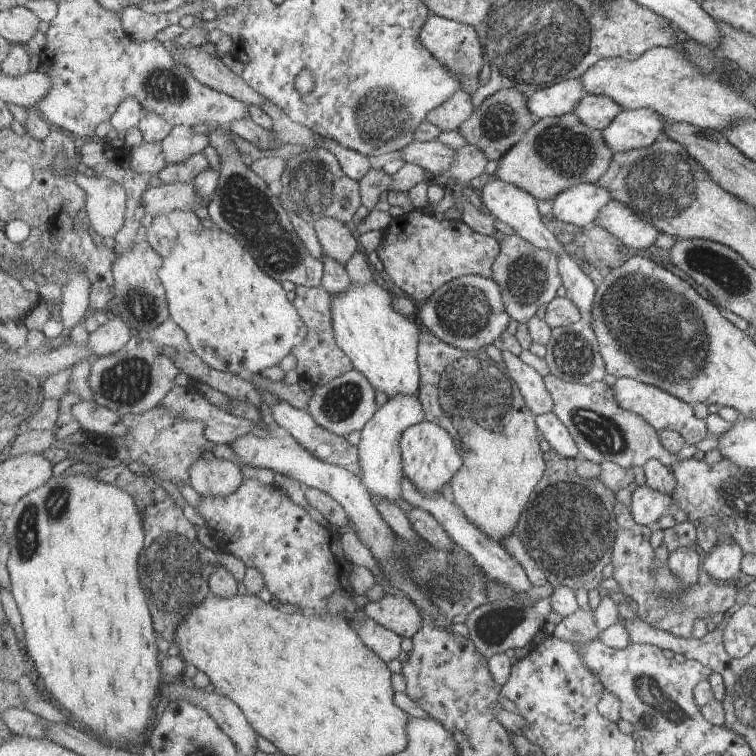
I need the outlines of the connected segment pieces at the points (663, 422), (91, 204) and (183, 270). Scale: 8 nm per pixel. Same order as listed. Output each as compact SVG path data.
M620 378L613 387L619 405L625 410L642 416L659 432L665 429L677 431L685 437L689 445L697 444L699 440L710 436L704 419L695 416L692 405L670 392L634 378Z
M86 178L80 184L87 194L90 194L90 201L87 202L87 218L94 231L102 238L115 238L125 226L125 206L127 206L127 192L118 178Z
M205 223L201 232L181 232L177 238L177 246L171 254L171 258L165 260L163 270L159 272L163 278L163 286L166 288L166 296L169 300L171 318L185 330L187 333L191 350L195 351L207 364L210 364L217 370L228 370L233 376L237 377L250 377L259 374L267 368L277 366L285 356L292 354L295 347L300 347L308 337L308 326L299 314L298 307L294 303L289 302L289 296L285 292L285 288L281 286L281 281L275 280L262 266L254 259L254 256L243 246L242 242L236 235L226 233L221 227L213 225L212 223Z

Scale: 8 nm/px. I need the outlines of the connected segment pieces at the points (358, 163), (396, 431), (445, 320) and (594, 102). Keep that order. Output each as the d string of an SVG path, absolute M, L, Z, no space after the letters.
M317 136L317 142L315 142L314 145L317 148L327 149L329 152L335 154L339 159L342 169L356 181L365 178L367 172L372 170L371 162L369 162L367 155L364 155L355 149L343 146L337 141L325 139L323 136Z
M397 395L388 399L361 431L358 465L361 470L361 480L373 498L377 495L394 503L399 498L403 499L402 480L405 474L401 448L402 436L407 429L423 421L425 421L425 412L419 396Z
M467 275L445 286L420 304L419 320L425 331L461 350L479 350L493 344L508 332L510 318L503 304L503 290L495 280Z
M587 94L579 103L575 114L592 129L605 130L624 108L614 98L605 95Z

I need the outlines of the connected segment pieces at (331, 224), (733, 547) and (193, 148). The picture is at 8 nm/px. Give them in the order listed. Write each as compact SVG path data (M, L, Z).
M326 216L318 220L316 228L325 256L333 257L344 265L360 250L359 236L350 224L335 217Z
M729 539L719 548L701 557L701 568L719 582L737 580L740 572L742 550L733 540Z
M189 125L174 126L171 134L161 140L164 153L169 163L184 161L192 154L207 151L211 137L201 132L193 132Z

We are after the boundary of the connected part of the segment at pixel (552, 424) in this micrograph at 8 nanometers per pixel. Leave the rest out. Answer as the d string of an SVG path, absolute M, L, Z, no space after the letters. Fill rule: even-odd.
M555 412L537 417L540 432L543 433L551 448L555 448L567 458L582 457L578 443L575 442L571 431L565 426L562 418L559 418Z

